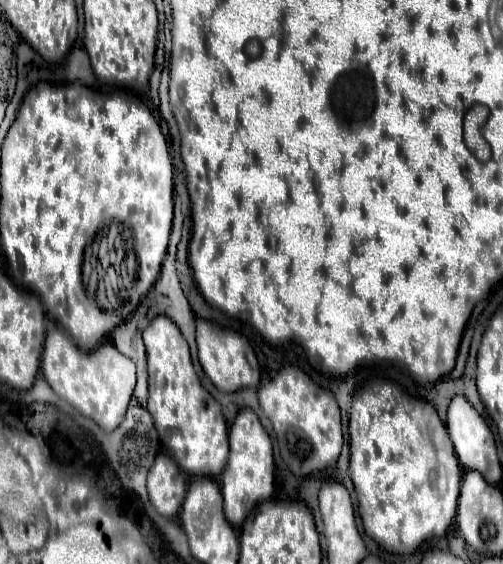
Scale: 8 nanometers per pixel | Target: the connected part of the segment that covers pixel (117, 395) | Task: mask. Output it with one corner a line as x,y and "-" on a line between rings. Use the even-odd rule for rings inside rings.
59,327
47,333
41,359
41,373
49,387
63,401
75,407
81,415
91,417
103,431
113,431
123,421
137,383
135,363
121,355
115,349
115,345
103,343
103,349
85,353
71,341
69,333

